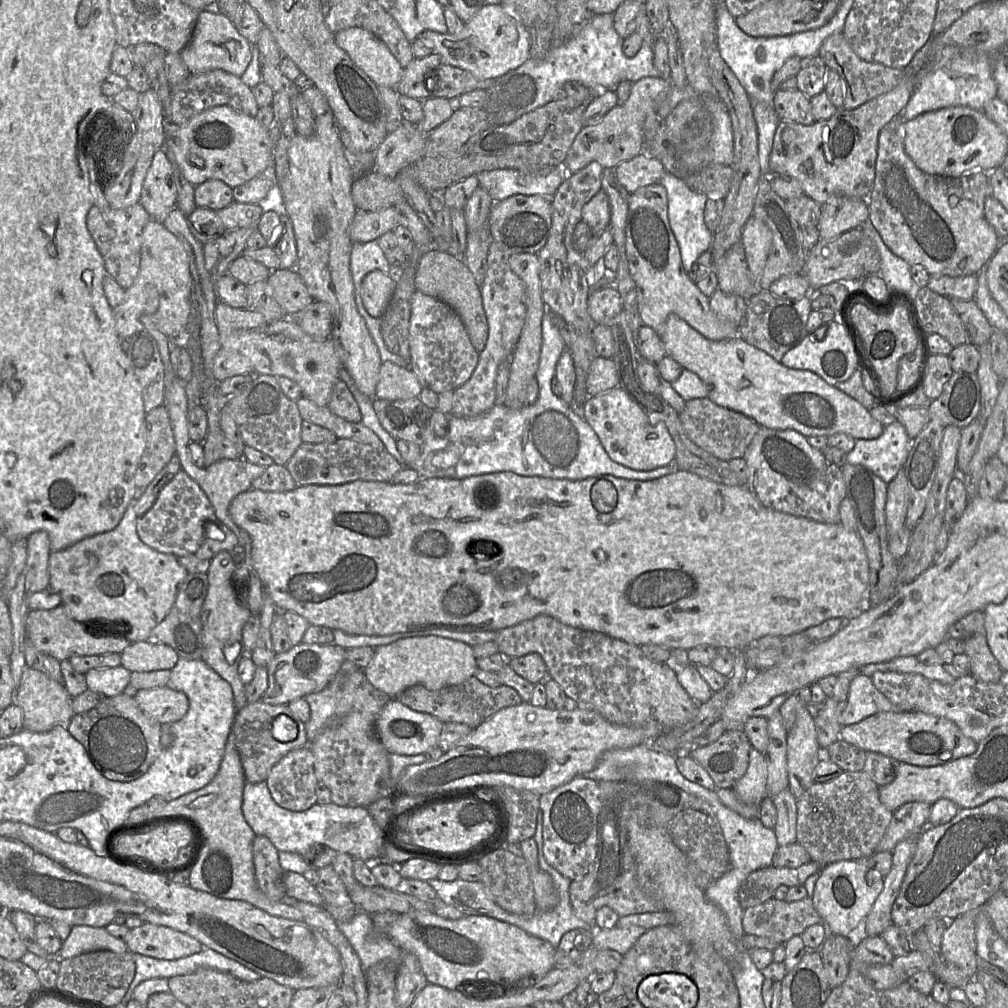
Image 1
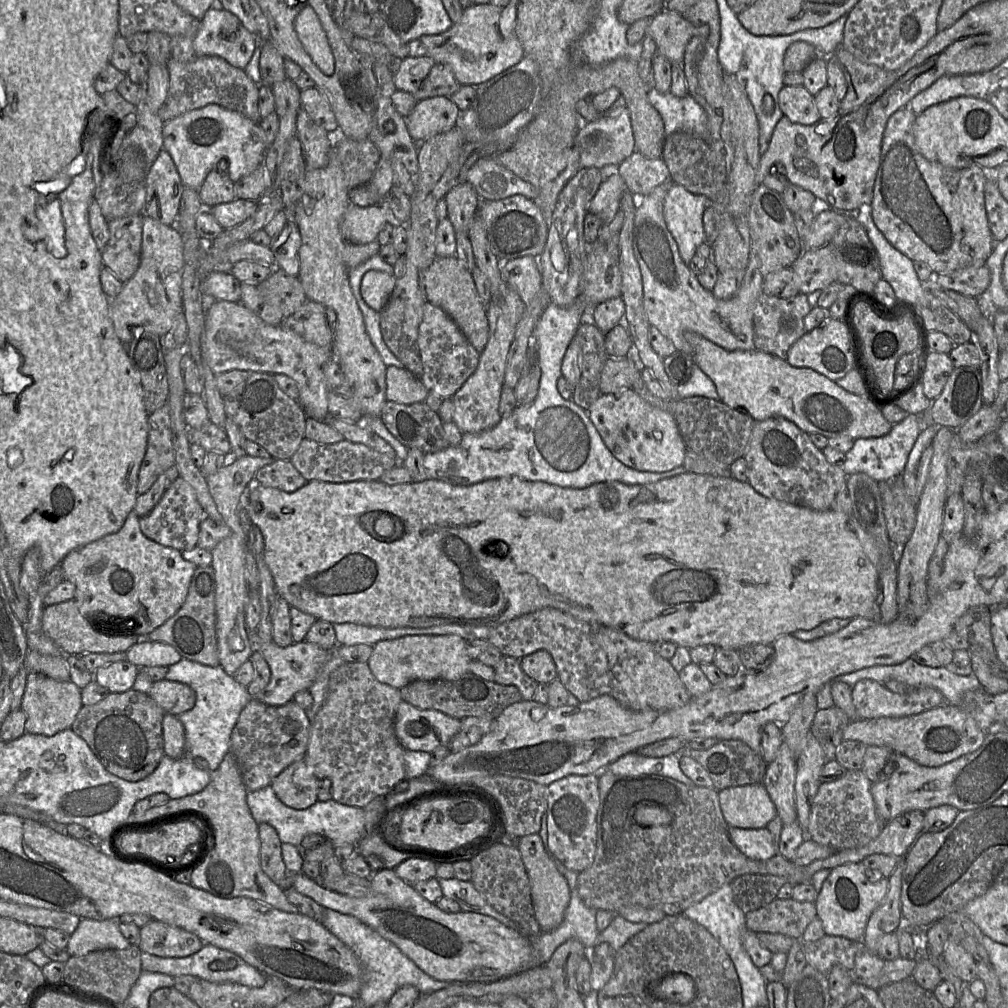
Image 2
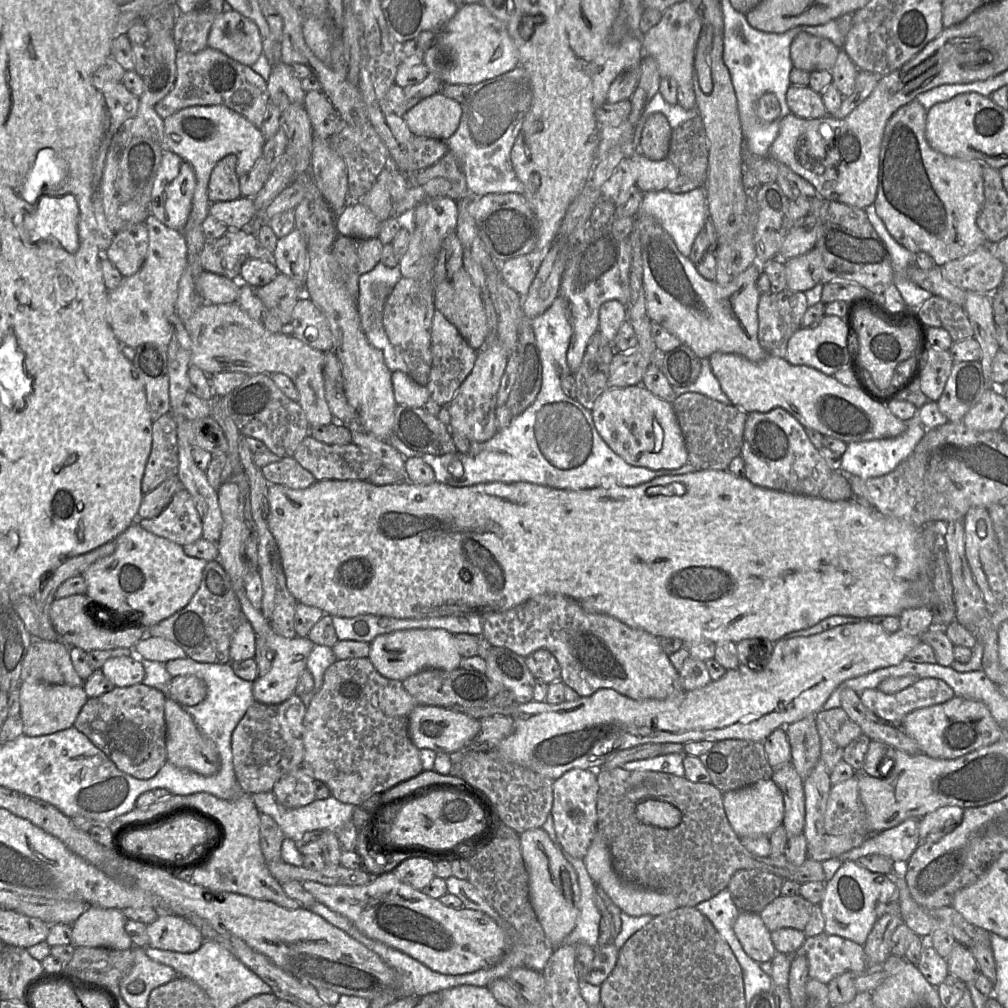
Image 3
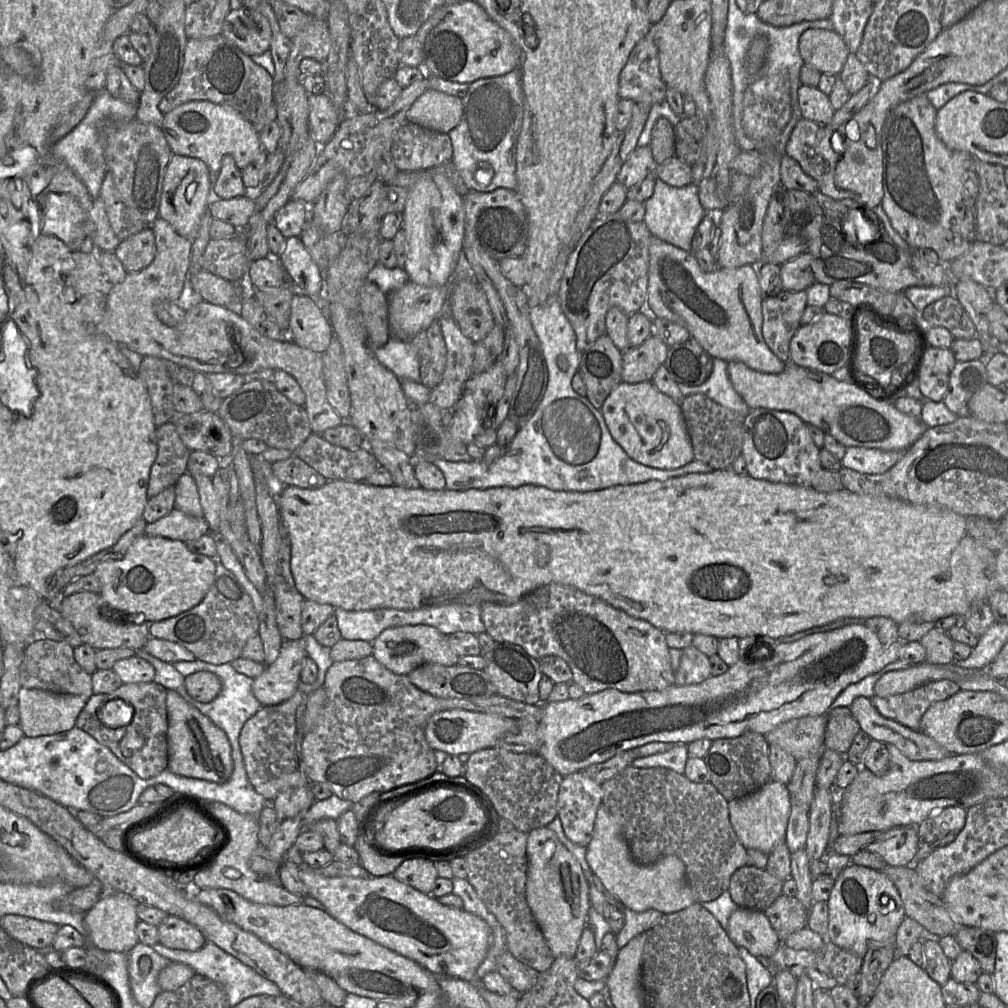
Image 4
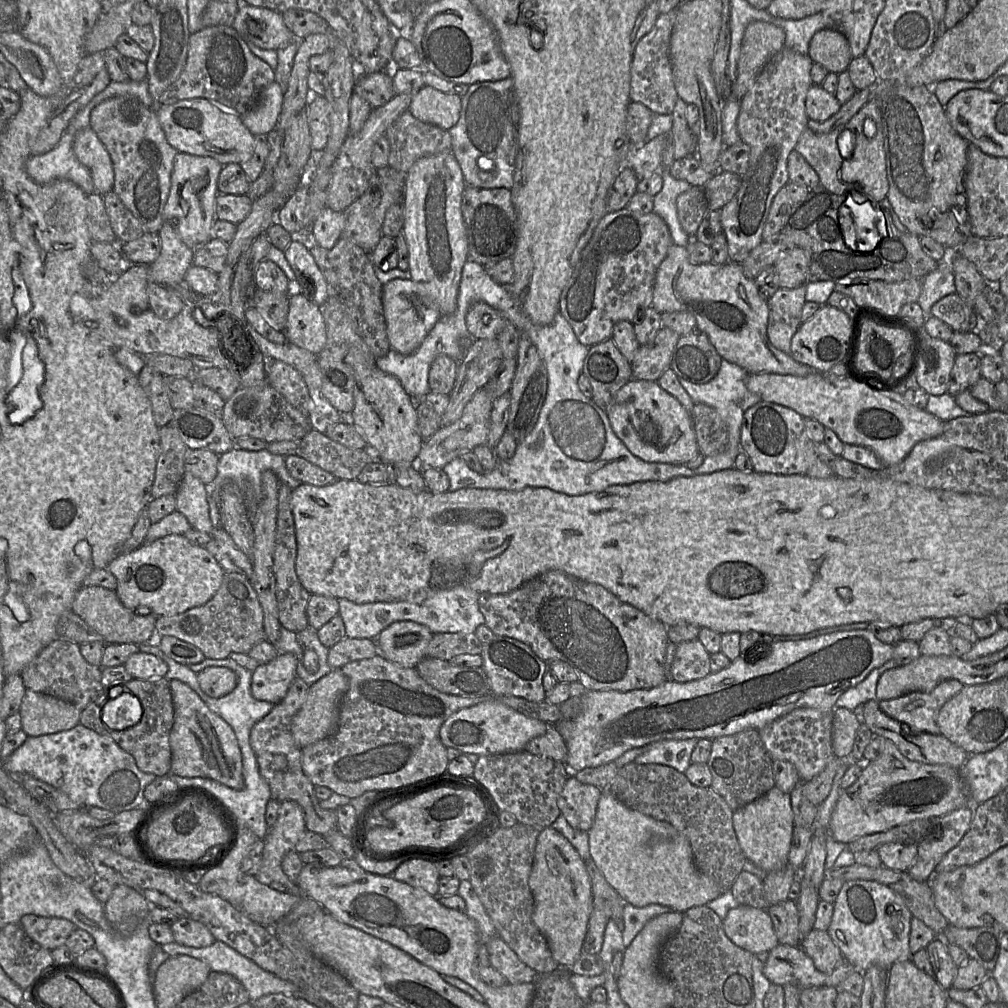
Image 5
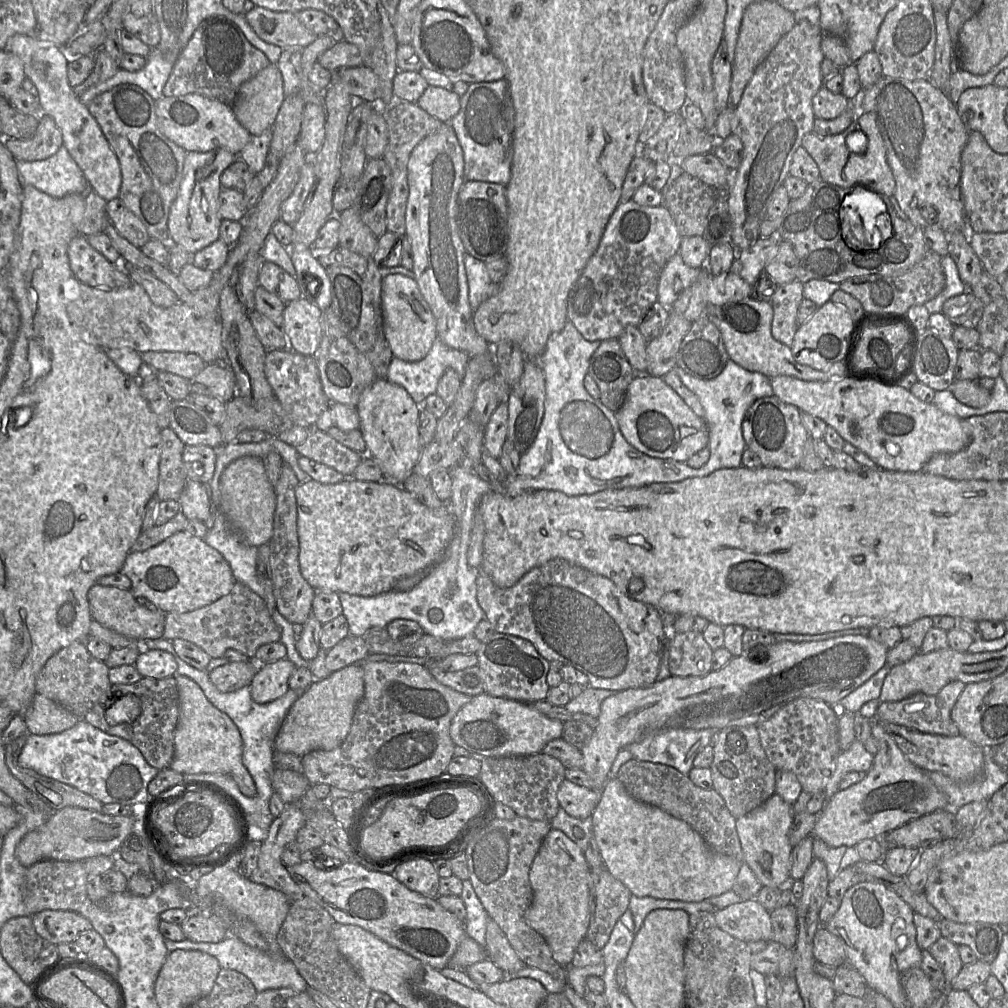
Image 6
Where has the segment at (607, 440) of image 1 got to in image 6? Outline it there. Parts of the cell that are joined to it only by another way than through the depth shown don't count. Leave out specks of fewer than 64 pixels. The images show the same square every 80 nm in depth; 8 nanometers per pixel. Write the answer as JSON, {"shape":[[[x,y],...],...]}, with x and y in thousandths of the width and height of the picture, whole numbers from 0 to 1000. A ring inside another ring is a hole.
{"shape":[[[632,371],[624,381],[619,400],[610,413],[622,438],[646,453],[681,458],[703,440],[698,416],[689,411],[655,373]]]}

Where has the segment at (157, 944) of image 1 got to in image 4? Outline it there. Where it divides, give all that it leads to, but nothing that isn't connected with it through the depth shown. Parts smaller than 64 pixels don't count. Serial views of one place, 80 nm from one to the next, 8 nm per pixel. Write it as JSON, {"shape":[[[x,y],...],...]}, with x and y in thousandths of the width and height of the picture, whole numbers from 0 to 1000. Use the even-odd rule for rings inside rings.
{"shape":[[[167,908],[156,920],[158,936],[170,941],[196,943],[205,936],[195,920],[172,908]]]}

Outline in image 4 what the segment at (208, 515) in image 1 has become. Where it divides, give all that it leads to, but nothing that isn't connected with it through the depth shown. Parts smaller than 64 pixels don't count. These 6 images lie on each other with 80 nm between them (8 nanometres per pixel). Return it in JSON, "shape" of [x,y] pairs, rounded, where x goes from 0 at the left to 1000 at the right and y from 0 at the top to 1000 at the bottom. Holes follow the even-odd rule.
{"shape":[[[176,504],[152,519],[146,519],[144,530],[187,538],[207,529],[204,516],[189,512]]]}

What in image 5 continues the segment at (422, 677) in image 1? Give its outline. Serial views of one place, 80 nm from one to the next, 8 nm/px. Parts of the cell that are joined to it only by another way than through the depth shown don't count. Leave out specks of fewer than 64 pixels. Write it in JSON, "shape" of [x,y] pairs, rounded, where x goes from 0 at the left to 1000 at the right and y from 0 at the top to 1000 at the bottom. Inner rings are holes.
{"shape":[[[394,616],[379,625],[371,635],[376,649],[399,662],[411,663],[422,653],[429,632],[429,626],[420,619]]]}

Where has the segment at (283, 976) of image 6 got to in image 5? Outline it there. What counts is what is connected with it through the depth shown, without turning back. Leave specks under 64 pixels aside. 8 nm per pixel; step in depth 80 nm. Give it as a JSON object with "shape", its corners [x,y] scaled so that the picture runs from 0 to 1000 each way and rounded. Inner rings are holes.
{"shape":[[[213,934],[210,938],[203,940],[186,939],[178,938],[174,935],[158,938],[160,938],[161,942],[168,948],[188,948],[203,954],[208,959],[210,964],[223,965],[232,968],[240,975],[240,977],[245,982],[248,994],[252,994],[260,988],[267,986],[279,985],[290,988],[295,988],[299,986],[297,980],[293,976],[285,972],[281,972],[276,968],[272,967],[271,965],[260,961],[253,954],[239,947],[234,942],[221,935]]]}

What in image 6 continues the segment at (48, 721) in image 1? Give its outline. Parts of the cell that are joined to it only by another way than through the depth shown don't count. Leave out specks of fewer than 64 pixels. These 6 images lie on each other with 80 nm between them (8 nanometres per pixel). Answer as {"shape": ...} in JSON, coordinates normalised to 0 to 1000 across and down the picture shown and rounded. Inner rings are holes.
{"shape":[[[37,688],[22,711],[27,727],[33,729],[61,727],[71,722],[78,714],[64,701]]]}

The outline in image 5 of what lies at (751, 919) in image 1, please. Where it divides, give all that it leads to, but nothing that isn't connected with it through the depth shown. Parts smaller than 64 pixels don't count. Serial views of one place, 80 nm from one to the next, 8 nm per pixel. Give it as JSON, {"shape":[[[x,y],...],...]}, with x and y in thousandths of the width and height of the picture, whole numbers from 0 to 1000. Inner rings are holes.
{"shape":[[[786,893],[764,899],[761,903],[773,937],[793,938],[793,905]]]}

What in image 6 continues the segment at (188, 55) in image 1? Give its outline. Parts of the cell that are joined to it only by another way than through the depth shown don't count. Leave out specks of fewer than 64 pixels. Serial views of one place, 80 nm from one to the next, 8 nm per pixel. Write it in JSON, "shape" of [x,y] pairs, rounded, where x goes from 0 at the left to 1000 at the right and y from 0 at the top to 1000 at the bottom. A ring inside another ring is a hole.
{"shape":[[[254,6],[243,12],[243,18],[260,40],[281,49],[303,48],[315,37],[290,12],[271,11]]]}

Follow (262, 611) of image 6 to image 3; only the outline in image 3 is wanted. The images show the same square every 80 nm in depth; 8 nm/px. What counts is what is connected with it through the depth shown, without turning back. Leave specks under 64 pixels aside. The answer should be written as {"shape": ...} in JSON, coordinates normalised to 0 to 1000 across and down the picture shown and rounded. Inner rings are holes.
{"shape":[[[207,557],[200,568],[196,585],[188,598],[168,613],[147,623],[150,632],[159,632],[171,636],[183,645],[186,652],[201,658],[224,659],[228,658],[228,639],[235,623],[244,614],[240,607],[237,594],[231,585],[224,566],[216,557]]]}

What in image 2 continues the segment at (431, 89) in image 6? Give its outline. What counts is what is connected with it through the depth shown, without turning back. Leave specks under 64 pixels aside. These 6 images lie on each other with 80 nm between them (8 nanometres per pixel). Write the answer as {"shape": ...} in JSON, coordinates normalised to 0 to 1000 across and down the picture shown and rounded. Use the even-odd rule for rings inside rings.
{"shape":[[[433,95],[415,100],[409,111],[401,117],[408,136],[412,141],[420,141],[451,126],[455,111],[455,107],[445,96]]]}

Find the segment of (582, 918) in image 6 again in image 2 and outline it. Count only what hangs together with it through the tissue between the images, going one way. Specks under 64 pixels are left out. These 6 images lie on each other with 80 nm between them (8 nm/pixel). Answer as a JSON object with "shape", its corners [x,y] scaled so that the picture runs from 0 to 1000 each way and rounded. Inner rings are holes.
{"shape":[[[534,826],[515,831],[514,842],[526,874],[528,898],[532,912],[538,924],[547,924],[553,921],[560,912],[566,889],[563,875],[554,863],[552,853],[542,843]]]}

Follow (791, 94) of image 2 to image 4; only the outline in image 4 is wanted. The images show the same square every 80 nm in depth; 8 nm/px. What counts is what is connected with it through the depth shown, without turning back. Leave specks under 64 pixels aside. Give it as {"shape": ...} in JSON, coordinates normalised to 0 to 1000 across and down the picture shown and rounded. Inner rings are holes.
{"shape":[[[795,84],[791,90],[792,102],[797,118],[813,123],[821,123],[827,112],[822,95],[811,86]]]}

